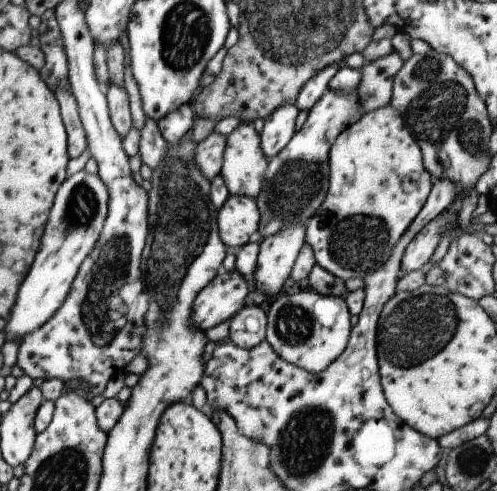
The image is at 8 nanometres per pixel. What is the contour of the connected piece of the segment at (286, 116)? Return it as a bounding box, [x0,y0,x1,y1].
[259,103,299,160]

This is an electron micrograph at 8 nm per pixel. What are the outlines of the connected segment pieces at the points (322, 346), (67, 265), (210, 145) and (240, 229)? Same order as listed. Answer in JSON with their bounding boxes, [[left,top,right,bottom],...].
[[265,286,352,373],[3,171,109,340],[195,131,226,181],[217,195,260,246]]

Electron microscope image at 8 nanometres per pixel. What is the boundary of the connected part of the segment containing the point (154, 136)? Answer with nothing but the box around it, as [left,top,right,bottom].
[139,117,168,170]

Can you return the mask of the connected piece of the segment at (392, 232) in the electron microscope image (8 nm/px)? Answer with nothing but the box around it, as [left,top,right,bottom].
[305,105,433,281]

